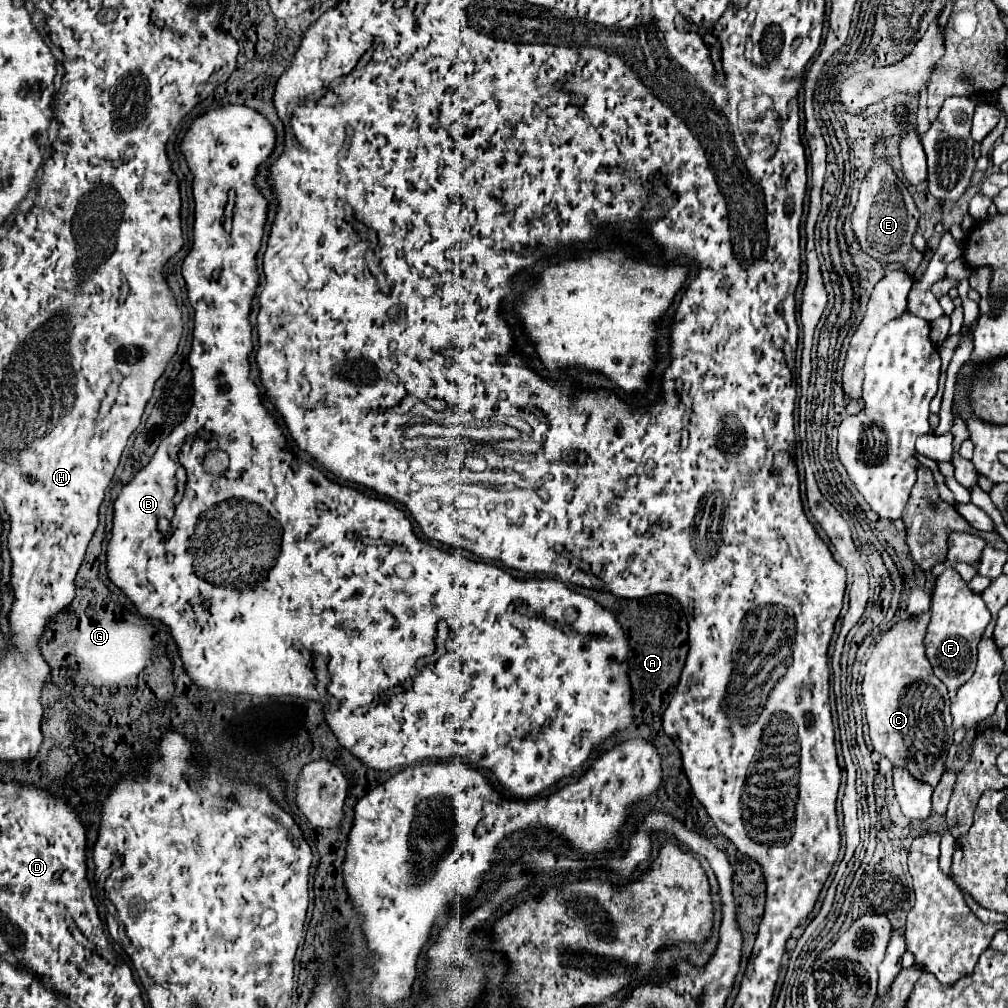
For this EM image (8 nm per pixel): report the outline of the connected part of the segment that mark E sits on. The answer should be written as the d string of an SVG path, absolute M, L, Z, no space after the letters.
M877 141L873 151L875 151L873 165L871 165L869 173L865 175L865 179L861 183L859 201L857 201L855 211L851 215L853 231L855 231L855 237L859 239L861 247L869 255L879 257L885 265L893 263L893 261L899 261L905 267L905 271L913 275L917 265L921 263L921 257L923 257L911 243L911 237L917 229L919 211L915 207L913 197L907 193L905 183L897 177L893 167L887 163L887 145L885 145L885 141Z

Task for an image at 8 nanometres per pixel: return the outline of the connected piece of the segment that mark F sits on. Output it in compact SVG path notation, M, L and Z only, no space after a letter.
M945 569L935 583L935 591L931 599L931 621L925 635L925 647L927 647L927 659L931 661L933 673L947 685L949 695L953 695L975 673L977 645L989 621L991 621L991 611L987 609L983 595L975 593L955 569Z

